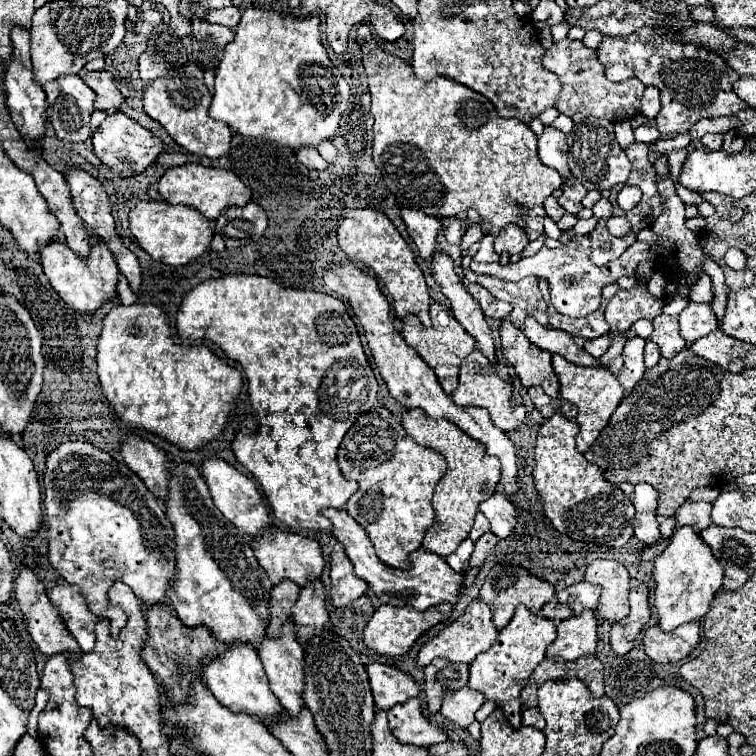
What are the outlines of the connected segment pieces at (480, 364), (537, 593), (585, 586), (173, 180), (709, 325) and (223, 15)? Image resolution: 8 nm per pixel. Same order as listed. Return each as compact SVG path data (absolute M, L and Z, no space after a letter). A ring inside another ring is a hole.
M474 350L470 356L466 356L460 364L460 382L458 388L452 392L452 400L458 406L480 406L486 408L494 426L498 426L504 432L512 432L516 430L524 418L526 418L526 410L522 404L516 404L512 398L512 386L504 380L498 378L496 370L488 364L486 356L480 350Z
M510 564L494 566L486 576L484 586L480 588L480 600L488 604L488 608L492 610L492 622L496 630L502 630L510 622L518 604L524 604L532 614L538 614L542 606L548 604L552 598L554 598L554 588L548 582L532 576L528 570L520 566L510 566Z
M578 582L560 590L556 596L558 596L558 602L570 606L574 614L580 614L582 610L596 610L600 602L600 588L588 582Z
M182 164L176 168L168 168L158 182L158 190L168 204L184 204L198 210L208 220L216 220L230 206L244 206L250 202L250 190L240 182L234 172L202 164Z
M690 302L680 314L680 336L692 344L694 340L708 336L718 328L718 320L712 312L710 304Z
M230 6L230 8L216 10L216 12L210 12L210 14L206 14L206 20L210 20L210 22L216 22L216 24L224 24L226 28L230 28L230 30L234 32L234 30L236 30L236 26L238 26L238 22L240 22L240 16L242 16L240 8L236 8L236 6Z

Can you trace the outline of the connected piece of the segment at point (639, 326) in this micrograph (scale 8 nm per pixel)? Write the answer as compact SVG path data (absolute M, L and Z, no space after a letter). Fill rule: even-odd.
M640 319L636 321L627 332L616 332L616 338L620 338L620 336L628 336L628 338L640 336L647 339L651 335L652 331L652 322L647 319Z

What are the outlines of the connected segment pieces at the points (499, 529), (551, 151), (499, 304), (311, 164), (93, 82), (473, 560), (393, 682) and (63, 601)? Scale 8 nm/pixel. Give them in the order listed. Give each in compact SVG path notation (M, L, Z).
M494 492L488 500L484 500L480 504L480 512L488 518L492 532L498 538L506 538L512 534L516 526L516 508L502 492Z
M546 126L544 132L538 136L538 156L542 164L548 164L560 172L560 176L568 178L570 170L566 164L566 134L554 126Z
M468 284L466 288L468 288L468 292L472 294L472 298L480 304L484 316L488 316L488 318L496 318L496 320L504 320L504 318L510 316L512 306L510 306L508 302L496 300L484 286L480 286L480 284Z
M302 148L296 154L298 162L306 168L314 168L314 170L328 170L328 162L314 150L314 148Z
M82 70L80 76L96 92L96 102L94 102L96 110L102 110L102 112L112 110L114 112L126 100L122 96L122 92L118 90L116 80L108 72L88 72L88 70Z
M486 532L486 534L476 542L474 552L472 552L468 564L470 564L470 566L476 566L476 568L482 566L482 562L484 562L486 556L492 552L492 548L496 546L496 542L498 542L498 538L496 538L492 532Z
M374 662L366 670L370 676L374 704L378 710L388 710L394 704L400 704L400 702L406 702L408 698L418 696L416 682L408 674L400 672L398 668Z
M56 582L56 586L48 592L50 600L58 606L60 616L64 618L68 630L80 644L84 652L94 648L96 642L96 632L94 626L100 620L96 614L92 614L86 606L86 600L82 598L80 590L68 582Z

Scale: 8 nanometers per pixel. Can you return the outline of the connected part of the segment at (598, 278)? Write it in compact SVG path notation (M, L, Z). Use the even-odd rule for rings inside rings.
M578 234L574 238L570 238L568 244L550 250L550 248L540 248L536 256L532 258L520 258L518 262L508 262L506 266L494 262L494 264L480 264L480 262L472 262L470 270L474 274L492 274L496 278L502 280L522 280L526 276L542 276L548 280L550 284L550 298L554 308L570 318L584 318L588 314L592 314L598 306L600 306L600 298L602 298L602 288L610 282L618 282L622 276L636 276L636 268L640 262L654 262L656 268L654 272L664 274L668 280L670 276L682 276L682 270L678 268L678 256L670 254L668 250L662 248L662 244L650 244L650 242L634 242L616 262L608 262L606 266L596 266L590 260L590 238L588 234Z

